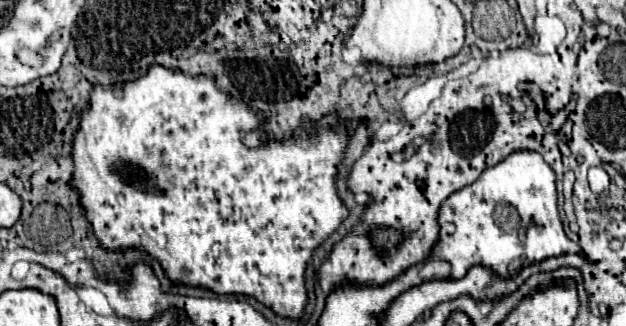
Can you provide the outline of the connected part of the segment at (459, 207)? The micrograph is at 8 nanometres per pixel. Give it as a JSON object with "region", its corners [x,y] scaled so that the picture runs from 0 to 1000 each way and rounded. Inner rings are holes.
{"region":[[[850,460],[818,466],[818,472],[815,472],[812,485],[805,485],[799,503],[792,503],[792,509],[786,509],[786,515],[776,515],[776,521],[770,528],[770,540],[767,540],[757,564],[751,564],[751,571],[744,571],[744,577],[738,577],[738,583],[732,583],[732,589],[725,589],[725,595],[719,595],[719,601],[706,620],[703,650],[700,650],[703,718],[700,718],[700,736],[696,736],[696,748],[693,748],[693,767],[687,773],[687,791],[696,779],[693,791],[703,791],[703,798],[719,804],[719,853],[738,853],[738,847],[748,834],[748,822],[751,822],[751,816],[760,816],[760,810],[789,822],[799,847],[815,847],[812,834],[815,834],[815,816],[818,816],[818,810],[840,810],[840,816],[843,816],[843,810],[863,804],[863,798],[869,798],[869,791],[875,791],[875,785],[895,785],[895,779],[904,779],[904,773],[930,779],[930,773],[927,773],[927,755],[923,755],[920,742],[914,742],[911,730],[904,730],[904,718],[901,718],[901,706],[898,706],[898,681],[895,681],[895,663],[891,663],[891,638],[888,638],[888,558],[885,558],[885,552],[888,552],[888,546],[885,546],[882,515],[872,503],[872,491],[869,491],[859,466],[850,466]]]}

